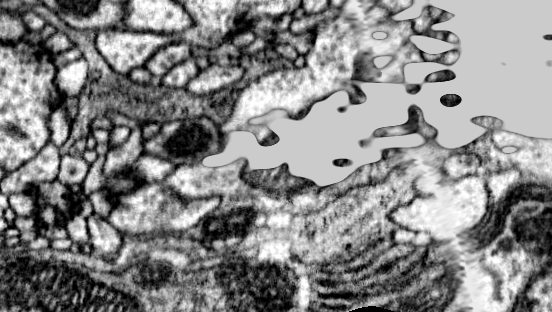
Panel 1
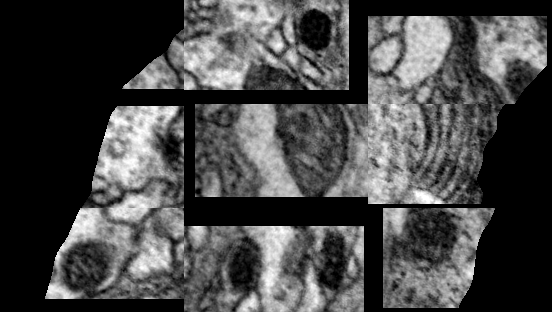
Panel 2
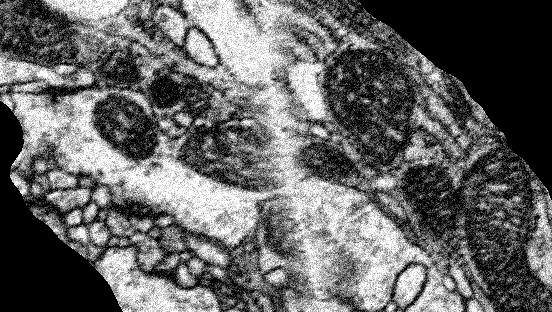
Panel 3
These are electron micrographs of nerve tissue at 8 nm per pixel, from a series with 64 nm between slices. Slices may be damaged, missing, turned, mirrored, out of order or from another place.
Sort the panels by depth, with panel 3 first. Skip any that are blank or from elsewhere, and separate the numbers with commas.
3, 1, 2

